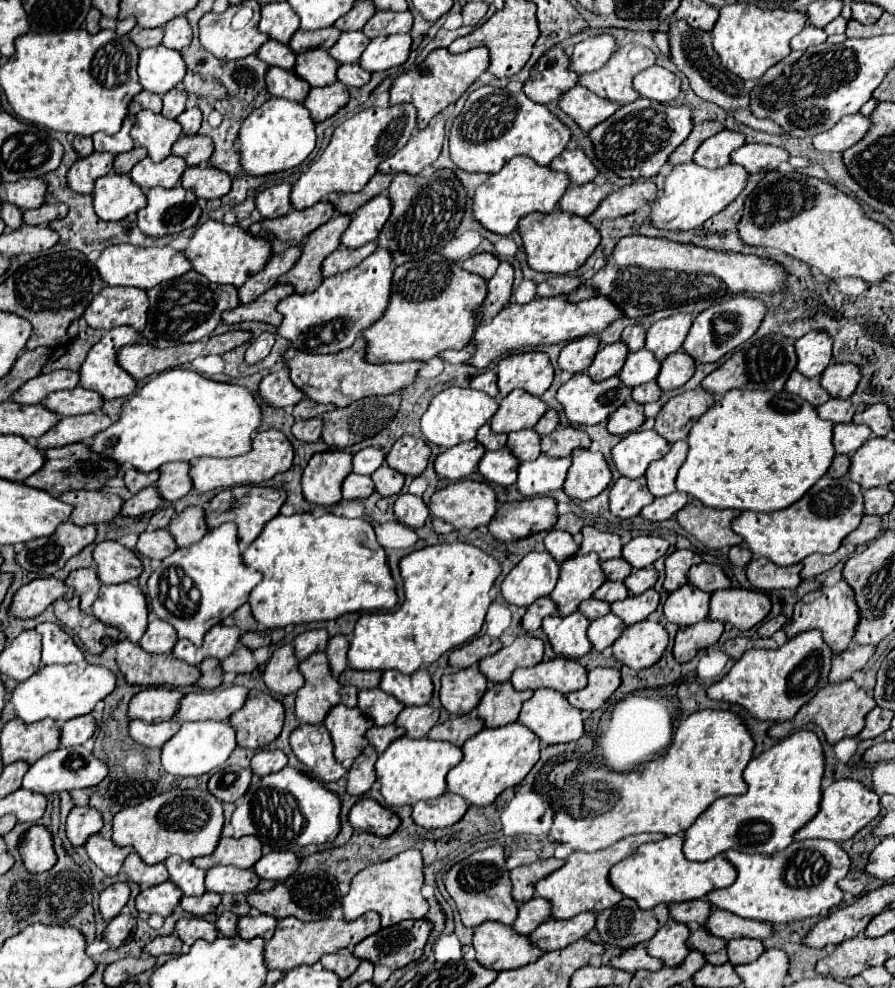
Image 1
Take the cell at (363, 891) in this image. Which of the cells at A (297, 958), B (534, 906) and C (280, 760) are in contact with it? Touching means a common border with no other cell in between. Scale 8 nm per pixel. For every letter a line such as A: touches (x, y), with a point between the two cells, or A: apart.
A: touches (364, 915)
B: apart
C: apart

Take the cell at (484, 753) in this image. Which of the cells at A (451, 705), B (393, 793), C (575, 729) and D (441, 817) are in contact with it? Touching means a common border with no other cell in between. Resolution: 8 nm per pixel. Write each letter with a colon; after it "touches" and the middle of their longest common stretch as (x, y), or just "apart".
A: apart
B: touches (452, 768)
C: touches (530, 730)
D: touches (460, 796)

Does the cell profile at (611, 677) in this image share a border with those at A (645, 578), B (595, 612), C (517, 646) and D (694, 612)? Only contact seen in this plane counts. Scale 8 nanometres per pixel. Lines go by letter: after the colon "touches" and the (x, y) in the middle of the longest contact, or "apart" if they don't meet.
A: apart
B: apart
C: apart
D: apart

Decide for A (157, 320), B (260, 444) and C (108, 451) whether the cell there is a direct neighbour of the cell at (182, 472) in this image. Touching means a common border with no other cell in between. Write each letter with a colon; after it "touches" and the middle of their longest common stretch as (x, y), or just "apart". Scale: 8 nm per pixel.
A: apart
B: touches (189, 477)
C: touches (173, 461)

